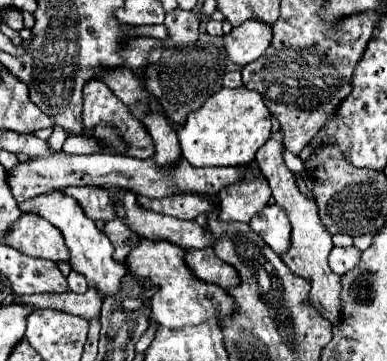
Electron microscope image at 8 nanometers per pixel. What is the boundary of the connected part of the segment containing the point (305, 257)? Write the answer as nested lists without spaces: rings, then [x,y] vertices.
[[[281,132],[273,134],[265,146],[259,148],[257,152],[257,166],[261,168],[261,172],[265,174],[269,186],[271,186],[271,192],[273,192],[273,198],[275,198],[275,204],[281,206],[287,216],[289,216],[289,222],[293,226],[293,232],[291,232],[291,248],[287,254],[283,254],[283,262],[301,278],[305,278],[309,284],[311,284],[311,294],[309,294],[309,302],[313,306],[317,306],[317,310],[333,324],[337,326],[337,322],[341,322],[341,276],[339,274],[333,274],[333,270],[329,270],[329,264],[327,264],[327,256],[329,256],[329,250],[333,248],[333,242],[331,242],[331,234],[325,230],[325,224],[321,222],[319,214],[317,214],[317,204],[313,200],[307,200],[299,188],[295,186],[295,178],[291,174],[291,170],[285,166],[283,162],[283,140],[281,140]]]

